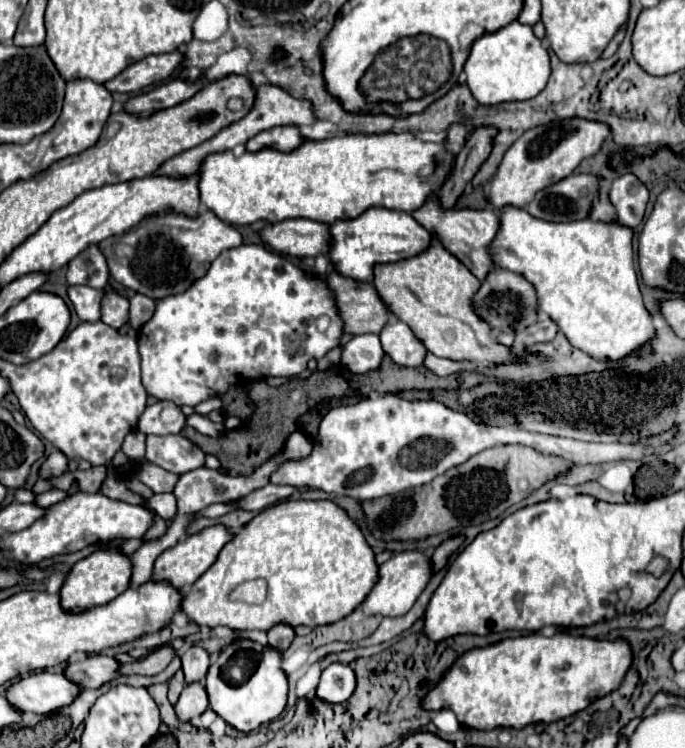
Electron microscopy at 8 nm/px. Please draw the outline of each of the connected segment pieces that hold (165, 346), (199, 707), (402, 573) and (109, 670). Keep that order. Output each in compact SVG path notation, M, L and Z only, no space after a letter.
M241 245L241 247L233 247L223 251L209 267L209 271L197 279L187 291L183 291L181 295L169 295L165 299L155 301L155 313L153 317L139 329L137 333L137 343L139 343L139 357L141 357L141 371L143 371L143 387L149 395L153 395L155 399L167 399L173 401L175 405L191 405L195 407L197 403L213 397L213 395L221 395L227 391L227 387L237 385L237 383L253 383L253 381L261 381L265 377L293 377L299 375L301 371L307 369L309 357L313 359L321 359L327 351L331 351L333 347L339 345L339 337L343 333L343 327L337 325L341 321L335 321L335 325L329 325L329 329L323 333L317 329L317 319L321 315L329 315L333 319L339 319L337 309L335 309L335 301L331 301L331 291L327 289L327 285L323 285L323 277L317 275L315 279L305 277L305 273L301 269L297 269L295 265L291 265L285 257L273 253L271 249L263 247L263 245Z
M197 681L197 683L185 685L185 689L181 691L181 697L175 705L175 711L181 721L191 721L195 715L201 715L207 707L209 707L207 691L205 691L203 683Z
M401 551L395 553L389 561L385 561L379 569L379 583L373 587L373 591L367 595L367 599L361 603L361 611L365 615L389 615L397 617L411 609L411 605L417 601L419 593L425 589L427 581L431 579L433 561L423 551Z
M83 655L71 657L63 675L77 683L81 689L97 689L117 675L119 663L107 655Z

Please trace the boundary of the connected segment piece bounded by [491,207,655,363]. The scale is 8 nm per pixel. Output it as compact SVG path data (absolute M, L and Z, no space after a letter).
M503 207L501 209L501 227L491 243L493 259L503 269L509 269L521 277L525 277L539 301L539 309L547 313L569 339L569 343L593 359L599 361L621 361L631 353L637 353L643 345L649 345L655 339L655 327L649 311L643 305L639 279L633 269L633 247L631 247L633 231L605 221L571 221L559 225L547 225L547 221L535 221L525 209Z

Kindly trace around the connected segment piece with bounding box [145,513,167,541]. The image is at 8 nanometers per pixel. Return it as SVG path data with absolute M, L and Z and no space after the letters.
M153 513L153 523L151 523L151 527L147 529L147 533L145 533L145 541L153 541L153 539L159 539L159 537L161 537L165 531L167 531L165 519L161 519L157 513Z

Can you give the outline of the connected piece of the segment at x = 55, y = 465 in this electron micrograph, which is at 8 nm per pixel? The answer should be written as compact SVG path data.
M53 451L51 455L45 457L45 461L41 463L39 475L43 479L51 479L51 477L59 477L63 473L69 471L69 457L63 451Z

